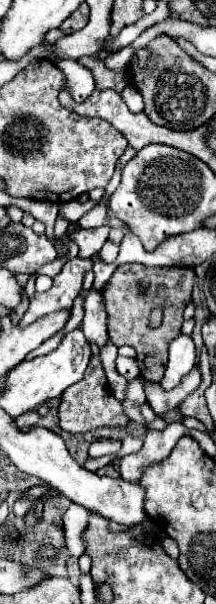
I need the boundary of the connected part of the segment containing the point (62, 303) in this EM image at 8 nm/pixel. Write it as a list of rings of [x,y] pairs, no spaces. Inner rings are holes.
[[[68,257],[62,271],[54,277],[54,285],[46,293],[34,293],[30,297],[30,305],[22,317],[22,323],[32,323],[54,311],[72,309],[74,299],[82,289],[84,273],[90,269],[92,269],[91,258],[84,261],[80,257]]]

